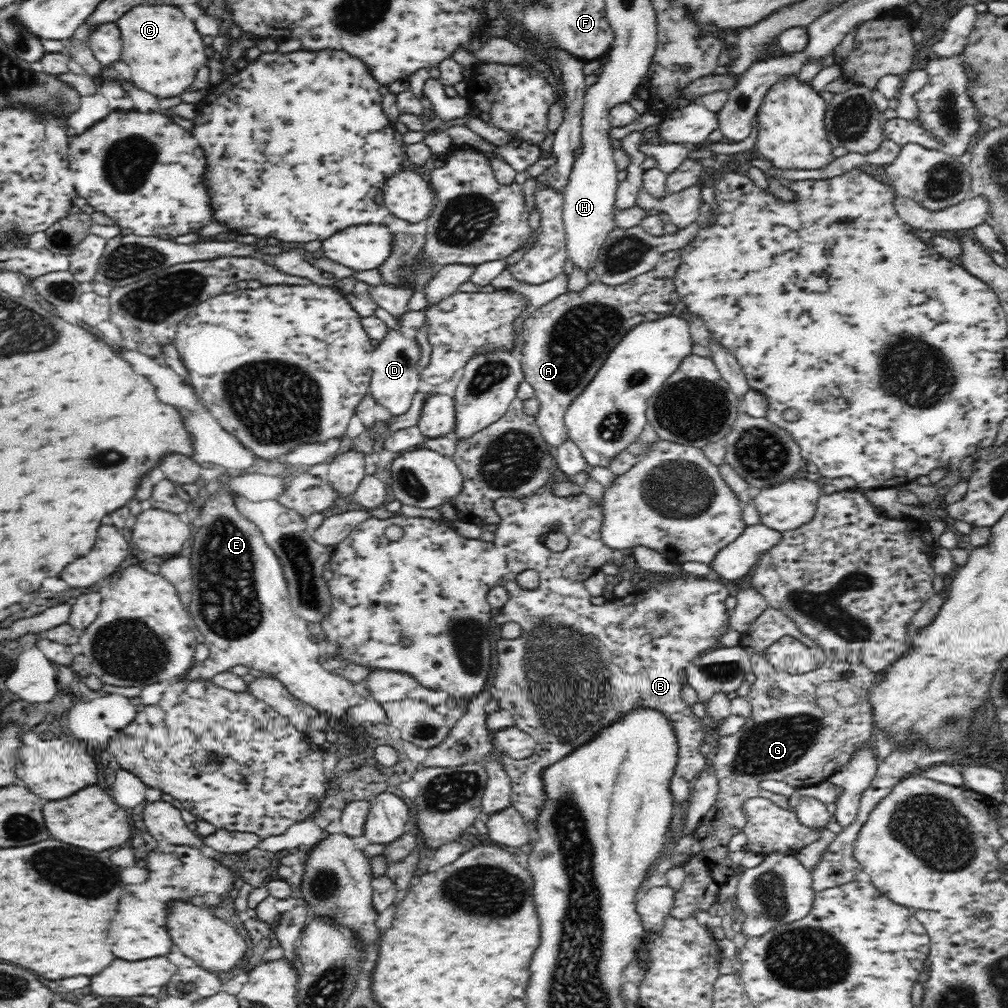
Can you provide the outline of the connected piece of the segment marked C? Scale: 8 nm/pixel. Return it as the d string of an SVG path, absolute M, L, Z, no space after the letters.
M145 4L133 6L116 20L122 35L121 59L128 63L132 71L131 82L138 88L154 94L158 98L168 98L182 94L198 75L198 70L207 66L204 56L203 35L198 33L193 20L178 5Z

